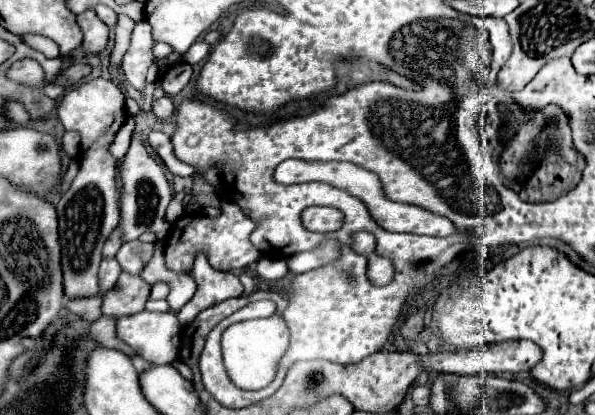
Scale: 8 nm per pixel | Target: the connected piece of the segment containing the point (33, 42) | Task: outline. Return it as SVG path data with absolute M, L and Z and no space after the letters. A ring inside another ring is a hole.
M27 34L27 36L25 36L25 42L27 42L31 48L43 52L47 58L59 58L59 46L57 46L51 38L47 38L47 36Z

